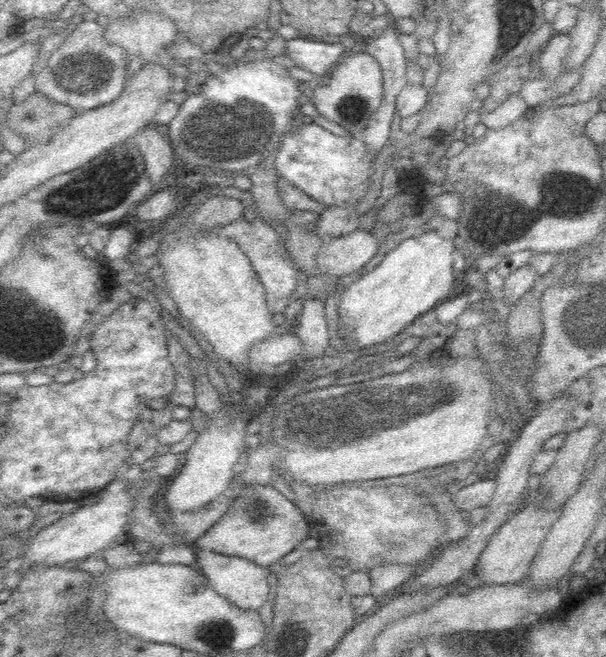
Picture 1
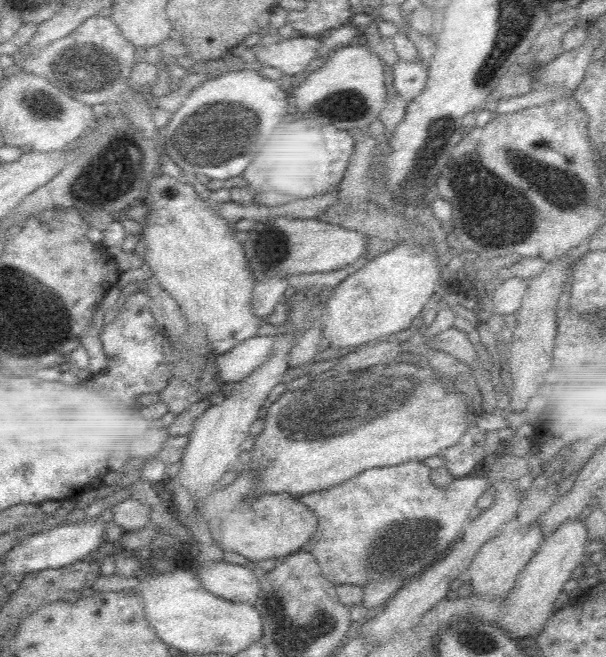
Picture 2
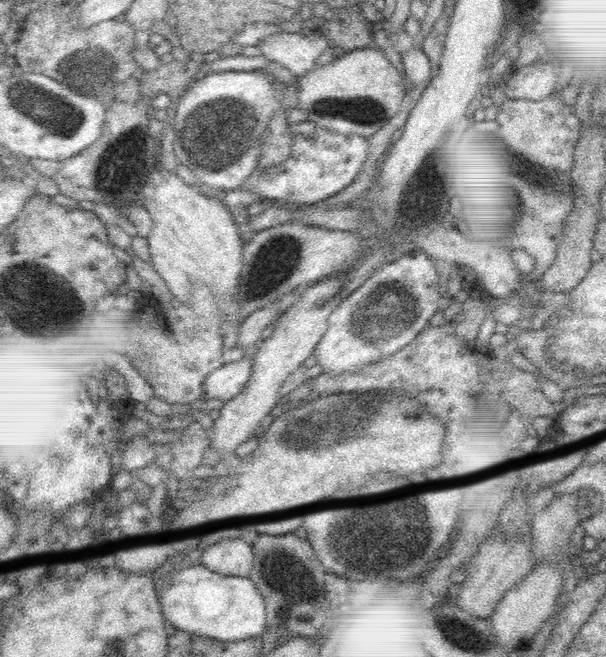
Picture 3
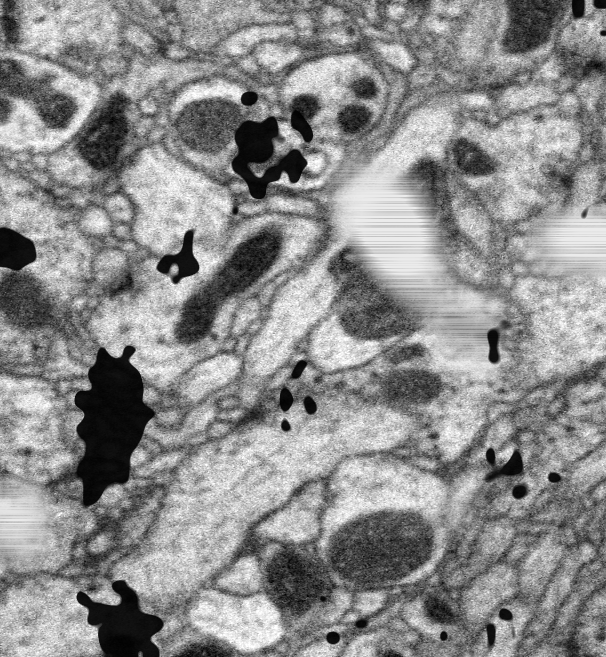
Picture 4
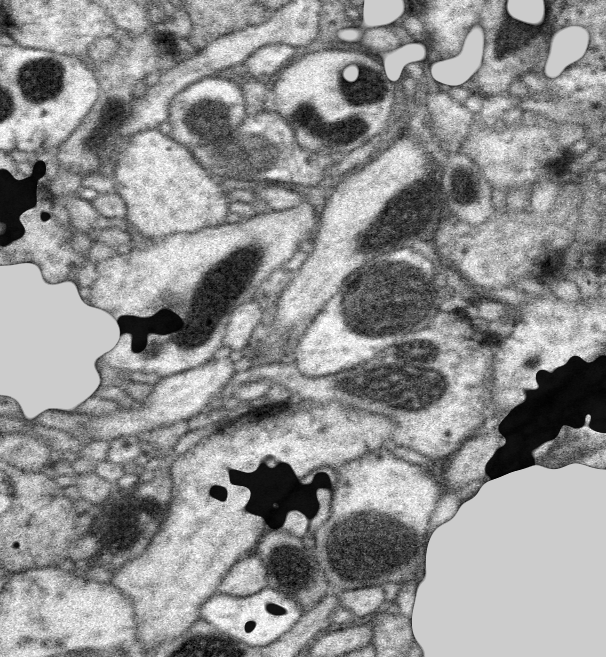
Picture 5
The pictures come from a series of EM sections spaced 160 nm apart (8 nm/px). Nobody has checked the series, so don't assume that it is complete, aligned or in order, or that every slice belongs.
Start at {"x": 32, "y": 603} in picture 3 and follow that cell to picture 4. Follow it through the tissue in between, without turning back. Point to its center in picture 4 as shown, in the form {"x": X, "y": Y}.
{"x": 74, "y": 651}

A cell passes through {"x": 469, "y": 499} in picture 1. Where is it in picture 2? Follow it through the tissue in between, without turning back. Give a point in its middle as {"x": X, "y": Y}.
{"x": 390, "y": 523}

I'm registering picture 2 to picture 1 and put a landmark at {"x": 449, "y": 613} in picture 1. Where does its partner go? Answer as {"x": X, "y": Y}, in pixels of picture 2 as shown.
{"x": 453, "y": 617}

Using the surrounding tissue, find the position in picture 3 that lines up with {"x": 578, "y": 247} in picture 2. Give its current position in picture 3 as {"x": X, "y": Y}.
{"x": 583, "y": 254}

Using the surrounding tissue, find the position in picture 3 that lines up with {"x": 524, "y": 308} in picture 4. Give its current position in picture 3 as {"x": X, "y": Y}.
{"x": 529, "y": 318}

